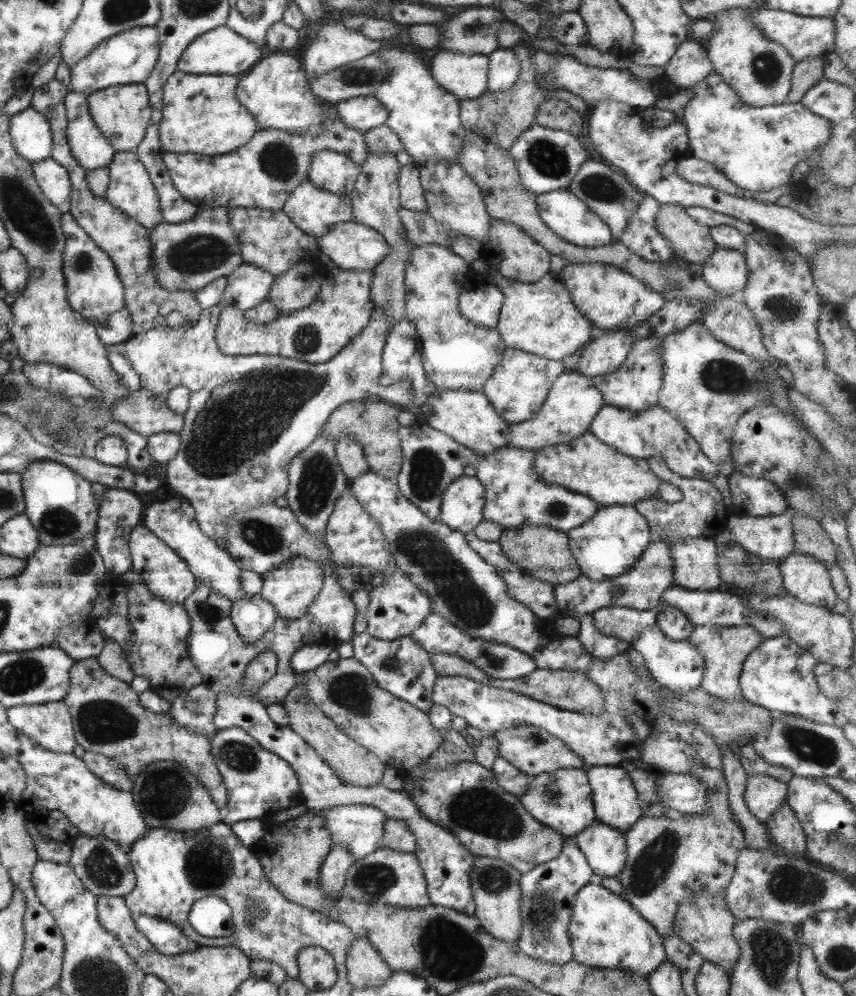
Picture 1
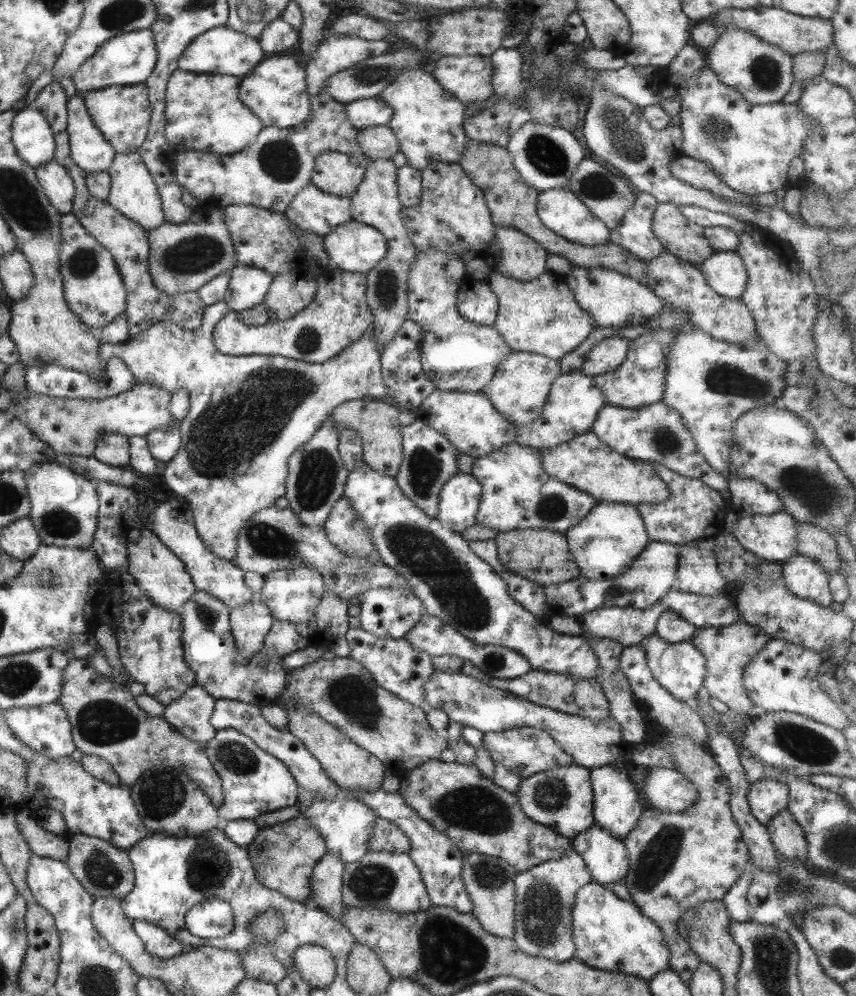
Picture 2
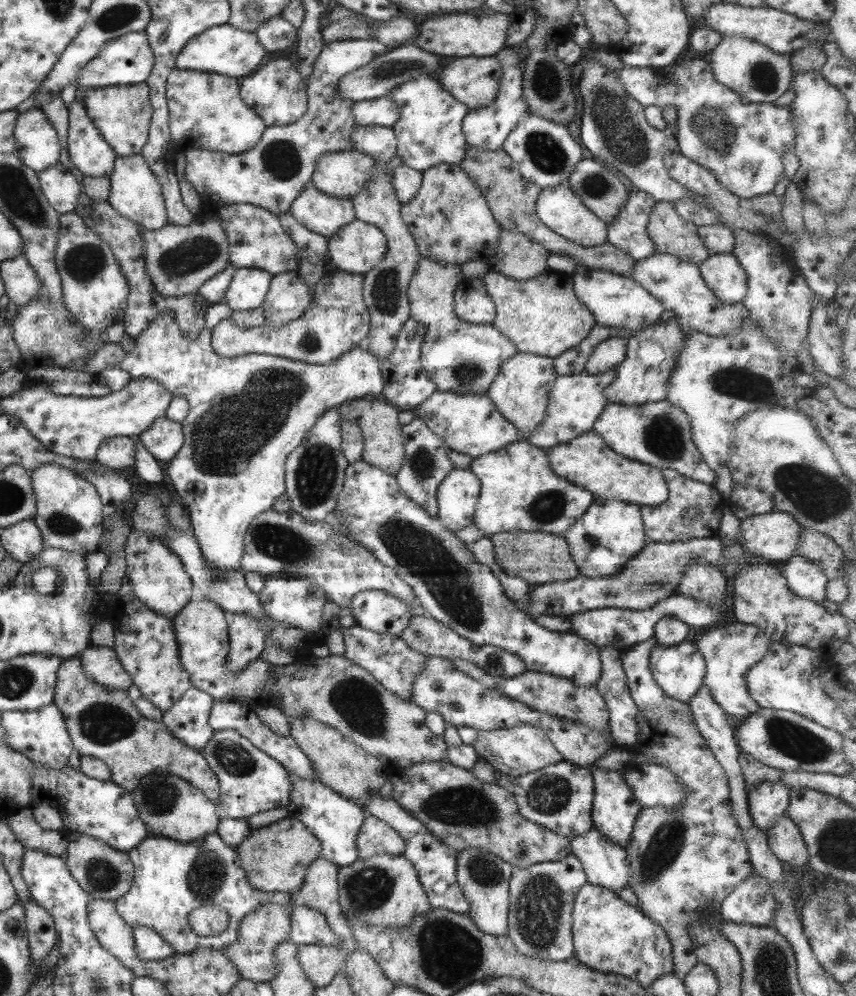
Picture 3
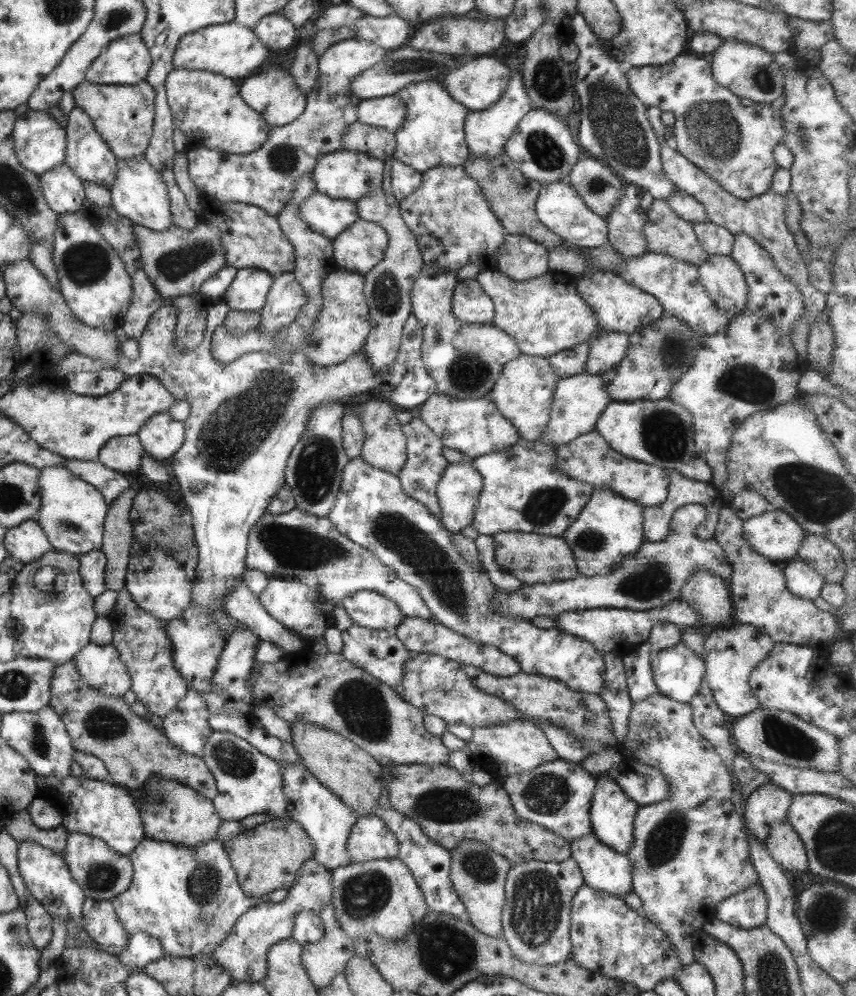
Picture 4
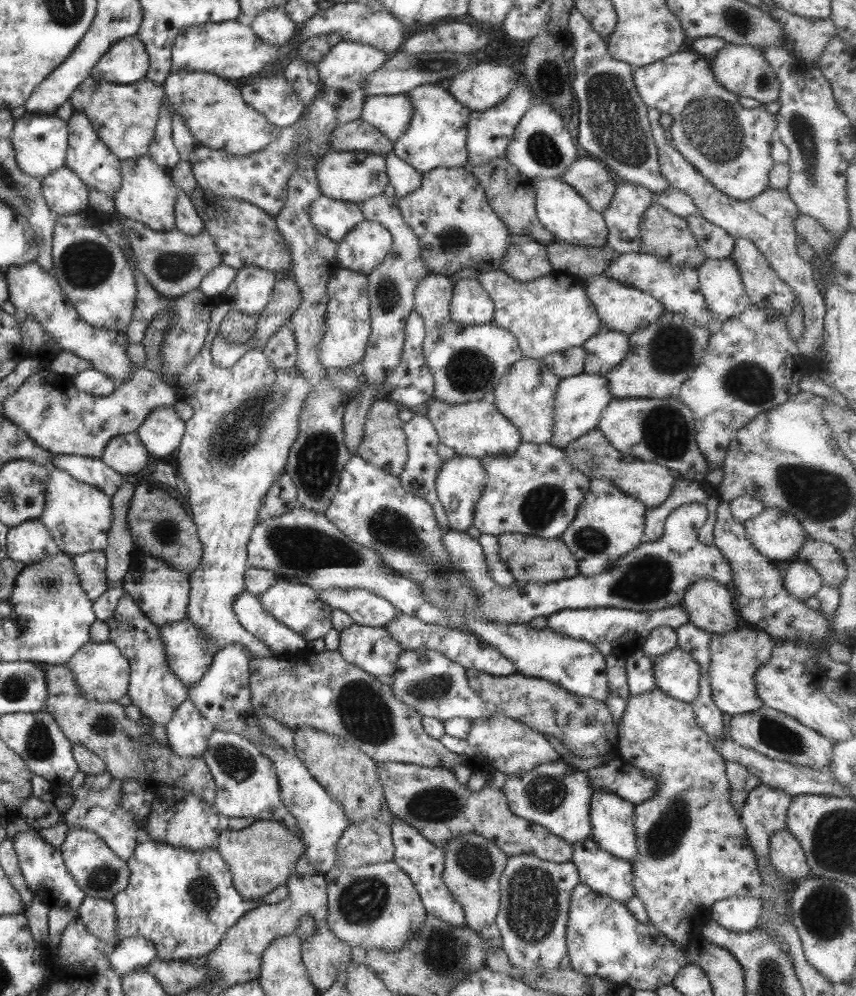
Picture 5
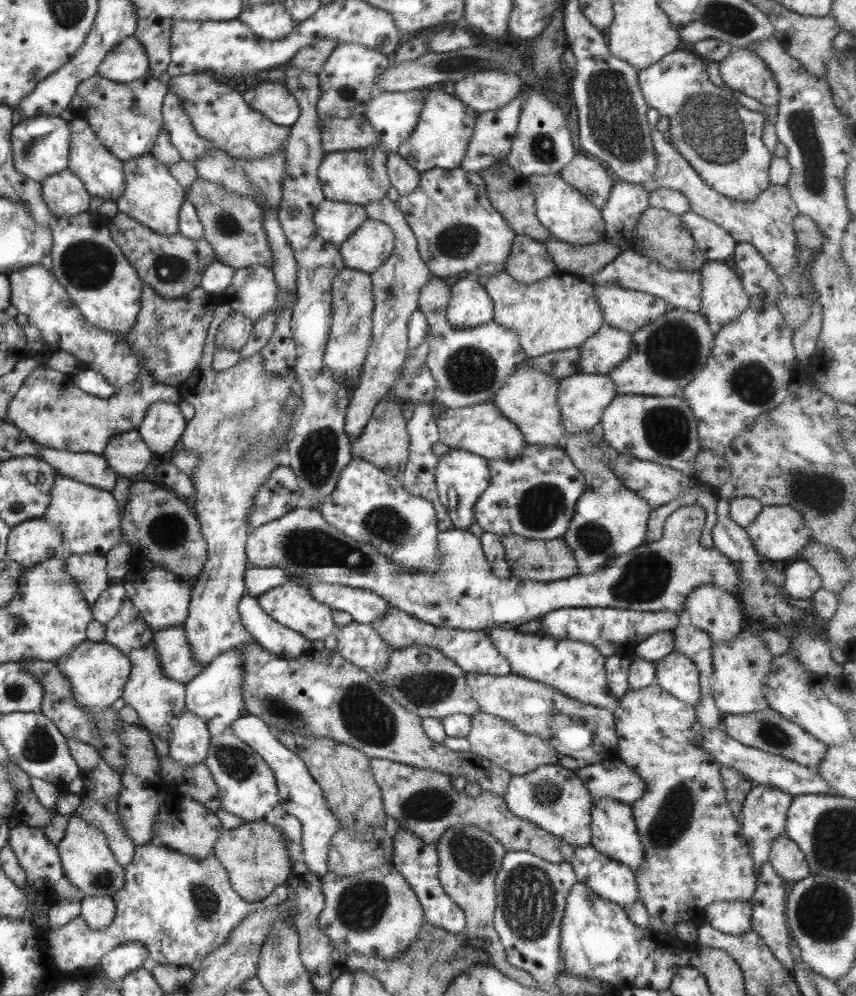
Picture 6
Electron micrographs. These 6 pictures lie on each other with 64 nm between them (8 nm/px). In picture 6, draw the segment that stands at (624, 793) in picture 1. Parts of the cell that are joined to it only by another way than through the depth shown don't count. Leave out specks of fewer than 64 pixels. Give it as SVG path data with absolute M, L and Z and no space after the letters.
M611 798L592 800L590 828L590 845L593 846L597 852L629 867L629 869L633 871L633 874L643 865L645 857L629 805L622 804Z

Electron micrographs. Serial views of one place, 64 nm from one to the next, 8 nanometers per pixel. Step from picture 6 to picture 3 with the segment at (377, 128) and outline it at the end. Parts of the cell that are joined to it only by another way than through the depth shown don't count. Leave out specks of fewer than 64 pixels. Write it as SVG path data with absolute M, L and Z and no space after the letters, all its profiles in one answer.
M387 96L360 100L351 107L353 122L359 126L391 127L399 116L398 108Z

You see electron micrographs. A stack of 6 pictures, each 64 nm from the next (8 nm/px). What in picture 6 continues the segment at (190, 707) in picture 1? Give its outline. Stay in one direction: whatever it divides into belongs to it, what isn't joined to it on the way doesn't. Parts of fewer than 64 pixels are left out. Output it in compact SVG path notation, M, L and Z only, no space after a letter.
M187 707L173 720L170 725L171 739L169 739L169 757L193 766L195 763L204 763L209 746L209 731L205 728L205 723Z

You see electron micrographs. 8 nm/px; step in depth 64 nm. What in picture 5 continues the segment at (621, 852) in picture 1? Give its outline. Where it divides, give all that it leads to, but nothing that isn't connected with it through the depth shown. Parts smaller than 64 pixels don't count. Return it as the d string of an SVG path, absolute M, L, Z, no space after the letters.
M591 838L572 845L571 863L577 869L579 883L599 895L627 902L633 895L633 873L629 861L609 855L598 848Z

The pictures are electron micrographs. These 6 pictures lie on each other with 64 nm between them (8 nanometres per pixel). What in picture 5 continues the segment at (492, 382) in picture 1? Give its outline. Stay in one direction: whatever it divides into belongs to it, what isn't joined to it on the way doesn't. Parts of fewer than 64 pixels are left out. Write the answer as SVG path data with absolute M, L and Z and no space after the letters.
M522 357L509 366L493 389L495 408L517 428L520 440L531 444L547 444L552 436L554 394L560 378L544 366L541 359Z

